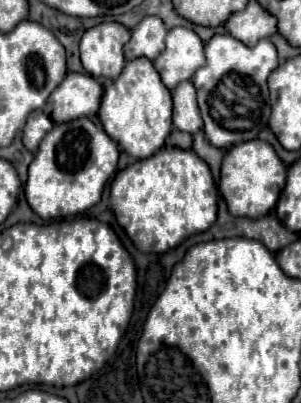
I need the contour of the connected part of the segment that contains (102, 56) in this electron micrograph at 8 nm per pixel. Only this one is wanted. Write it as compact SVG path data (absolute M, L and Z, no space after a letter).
M101 22L85 30L79 46L83 68L97 80L115 80L125 66L123 46L129 38L129 28L119 22Z

